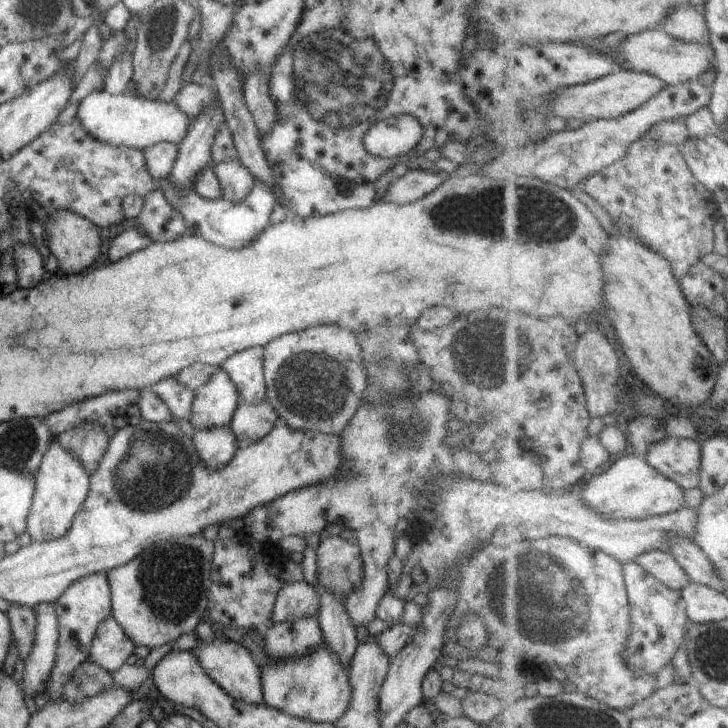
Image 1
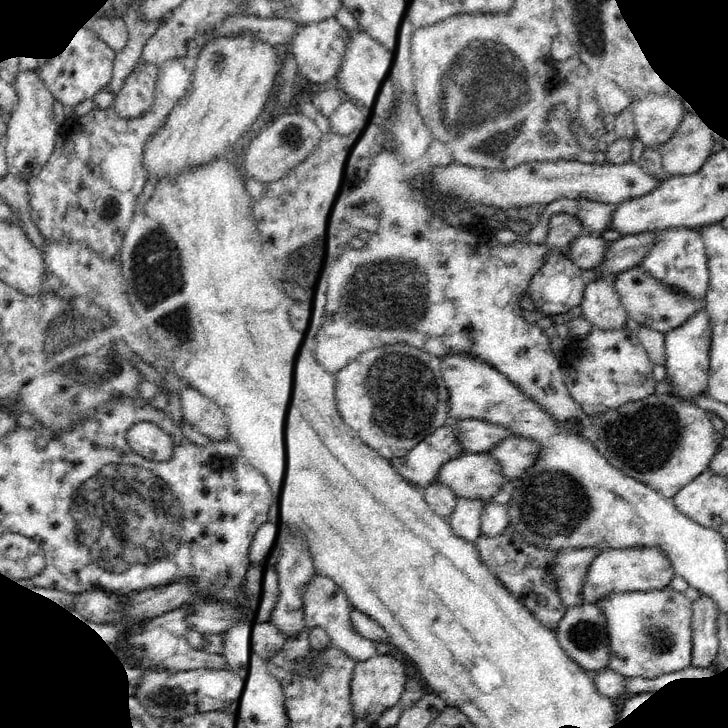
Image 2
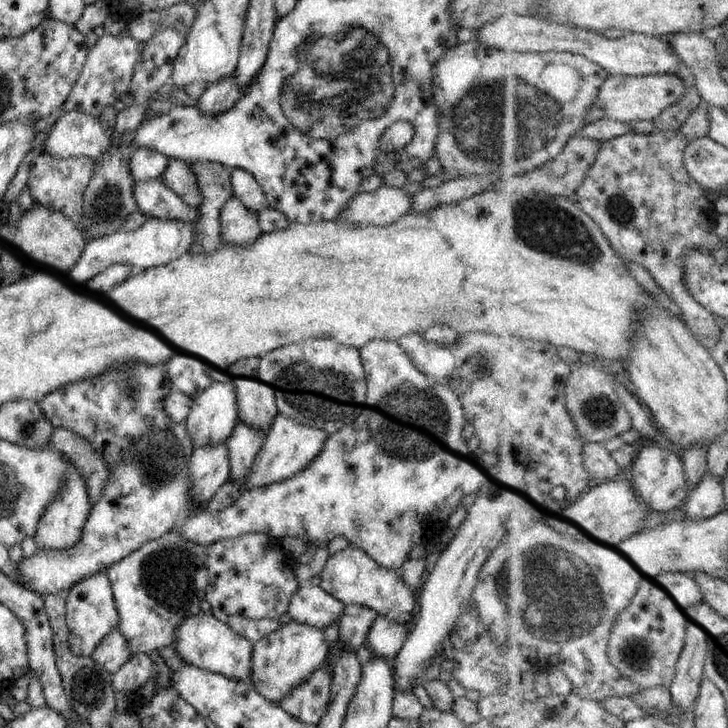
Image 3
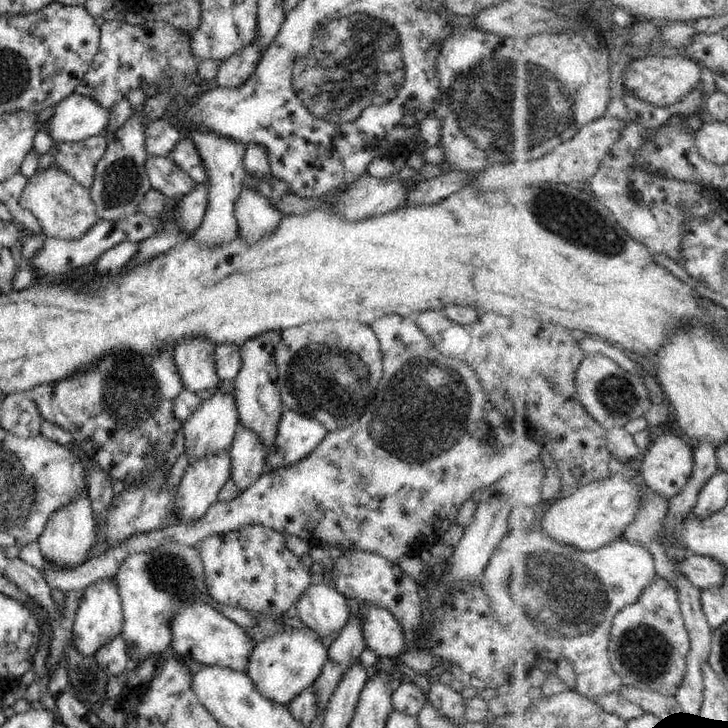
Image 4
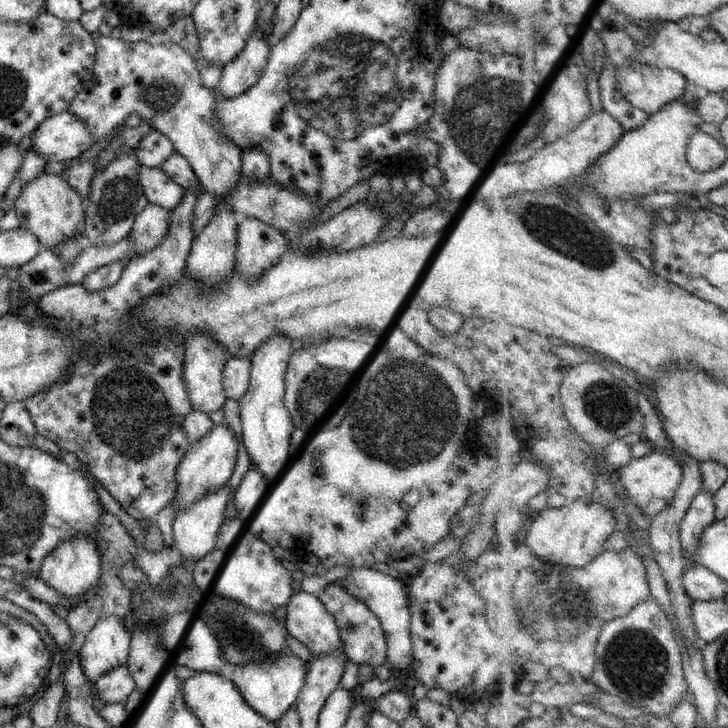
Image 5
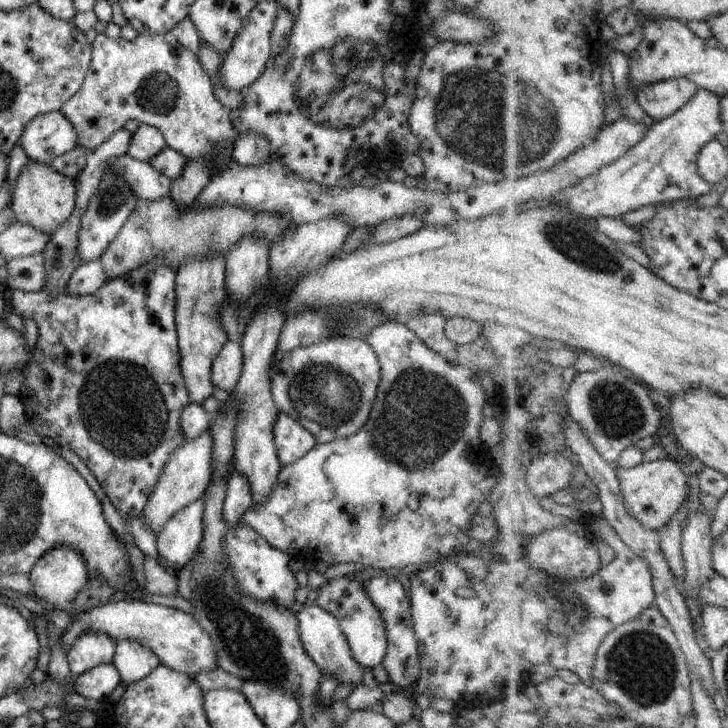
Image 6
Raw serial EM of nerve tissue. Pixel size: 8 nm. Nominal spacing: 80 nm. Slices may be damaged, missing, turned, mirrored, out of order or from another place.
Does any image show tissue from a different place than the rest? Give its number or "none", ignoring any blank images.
none

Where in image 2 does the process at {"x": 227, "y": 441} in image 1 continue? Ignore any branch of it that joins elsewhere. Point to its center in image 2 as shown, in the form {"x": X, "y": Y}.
{"x": 514, "y": 455}

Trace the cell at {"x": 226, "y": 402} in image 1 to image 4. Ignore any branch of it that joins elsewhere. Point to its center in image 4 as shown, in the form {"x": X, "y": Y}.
{"x": 212, "y": 428}

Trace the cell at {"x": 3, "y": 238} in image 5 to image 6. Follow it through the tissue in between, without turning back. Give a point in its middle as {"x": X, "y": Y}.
{"x": 19, "y": 240}

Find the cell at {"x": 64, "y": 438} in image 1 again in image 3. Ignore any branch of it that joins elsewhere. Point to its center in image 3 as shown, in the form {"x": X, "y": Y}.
{"x": 89, "y": 463}

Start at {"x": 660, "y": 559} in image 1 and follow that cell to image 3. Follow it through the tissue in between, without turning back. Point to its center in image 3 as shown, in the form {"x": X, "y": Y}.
{"x": 680, "y": 590}

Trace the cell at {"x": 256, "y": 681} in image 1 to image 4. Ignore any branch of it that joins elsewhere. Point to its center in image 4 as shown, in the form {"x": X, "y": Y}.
{"x": 198, "y": 633}

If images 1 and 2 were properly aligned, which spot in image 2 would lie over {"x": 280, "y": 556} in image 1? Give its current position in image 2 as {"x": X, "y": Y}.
{"x": 568, "y": 350}

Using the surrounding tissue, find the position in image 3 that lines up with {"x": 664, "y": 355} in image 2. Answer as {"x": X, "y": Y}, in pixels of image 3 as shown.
{"x": 236, "y": 633}

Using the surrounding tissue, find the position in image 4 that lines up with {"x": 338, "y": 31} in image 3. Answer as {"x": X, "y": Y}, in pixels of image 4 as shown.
{"x": 349, "y": 15}

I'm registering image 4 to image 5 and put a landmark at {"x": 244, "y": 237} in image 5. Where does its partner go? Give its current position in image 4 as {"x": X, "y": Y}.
{"x": 244, "y": 220}

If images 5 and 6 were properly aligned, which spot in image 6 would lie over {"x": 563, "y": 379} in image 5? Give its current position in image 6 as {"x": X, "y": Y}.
{"x": 569, "y": 383}

